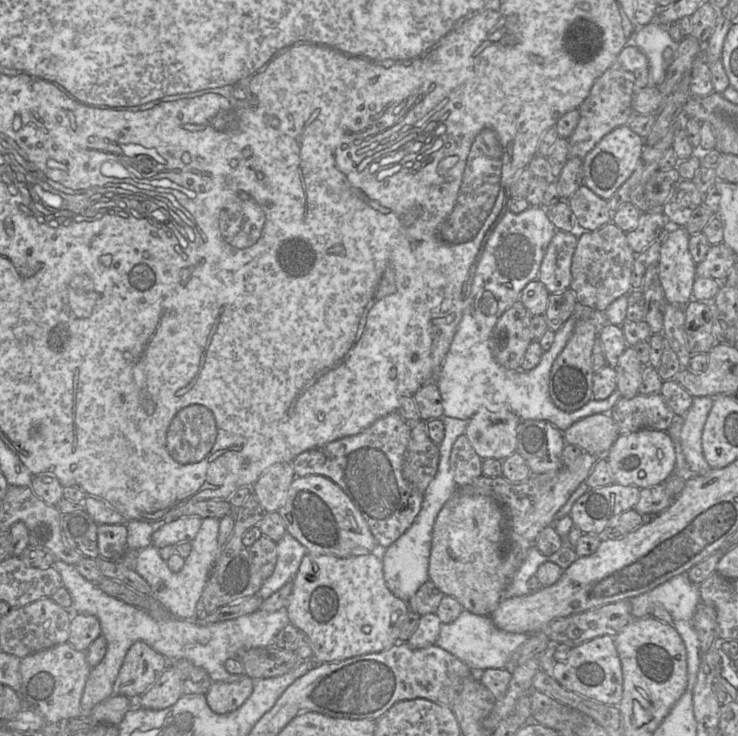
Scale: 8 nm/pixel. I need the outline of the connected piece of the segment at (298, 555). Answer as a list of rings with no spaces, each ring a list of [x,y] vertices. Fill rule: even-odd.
[[[288,532],[277,543],[277,562],[270,577],[264,580],[257,595],[263,600],[293,581],[308,550]]]

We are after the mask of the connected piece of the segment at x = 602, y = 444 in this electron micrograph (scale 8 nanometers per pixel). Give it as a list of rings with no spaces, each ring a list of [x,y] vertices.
[[[609,413],[584,417],[563,432],[566,444],[578,445],[598,458],[606,457],[619,435],[618,427]]]

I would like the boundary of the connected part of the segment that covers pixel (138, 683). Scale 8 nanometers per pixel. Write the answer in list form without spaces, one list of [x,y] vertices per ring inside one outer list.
[[[143,641],[131,645],[113,684],[113,695],[138,699],[159,678],[168,661]]]

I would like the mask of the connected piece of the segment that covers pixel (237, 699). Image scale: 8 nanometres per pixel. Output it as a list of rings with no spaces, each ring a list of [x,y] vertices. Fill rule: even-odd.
[[[243,674],[237,681],[212,682],[206,696],[210,709],[217,714],[226,714],[240,707],[253,691],[254,680]]]

